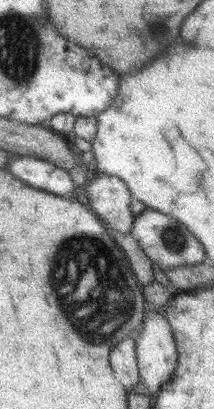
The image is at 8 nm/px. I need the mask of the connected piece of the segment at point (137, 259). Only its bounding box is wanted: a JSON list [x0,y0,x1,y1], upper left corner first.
[111,231,154,286]

